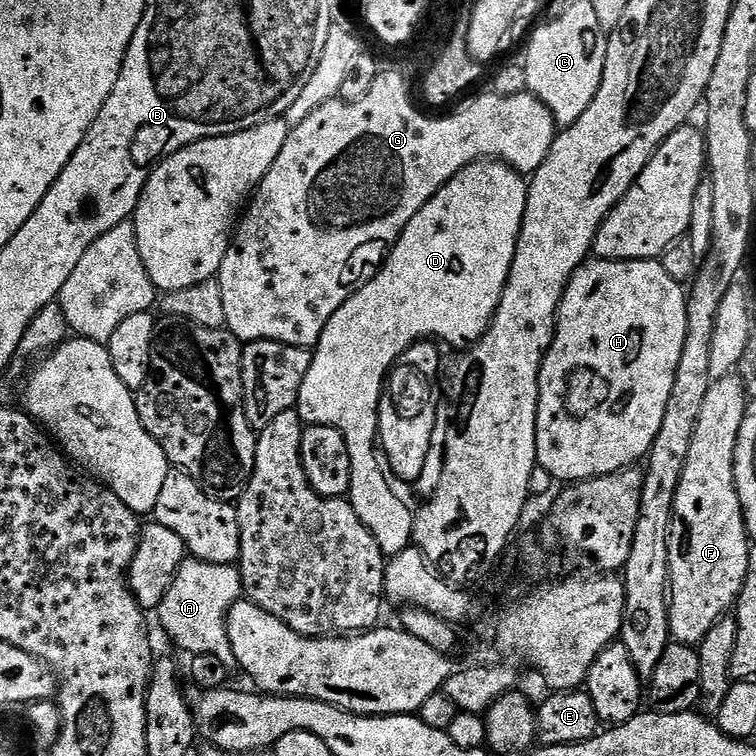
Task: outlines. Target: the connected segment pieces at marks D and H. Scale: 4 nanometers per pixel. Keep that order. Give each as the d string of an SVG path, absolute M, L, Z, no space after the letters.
M477 160L454 174L454 178L450 178L450 182L410 218L406 230L402 230L384 263L379 265L376 277L369 284L360 285L330 322L326 322L322 338L312 352L312 365L302 382L296 408L305 425L321 424L342 430L342 438L346 438L346 446L350 446L350 503L358 518L362 518L366 530L374 534L385 557L396 556L413 543L414 519L413 509L408 509L392 489L393 481L378 451L377 432L385 381L399 357L413 344L435 338L460 350L484 337L498 310L514 262L514 250L518 246L528 201L528 185L529 181L503 160Z
M599 258L589 259L580 265L580 269L570 278L570 282L564 291L564 297L560 303L560 309L556 311L556 333L552 339L552 345L540 367L540 401L538 402L538 410L536 411L536 462L537 465L546 470L550 470L553 481L568 480L564 482L579 482L582 480L593 480L596 476L605 476L606 474L614 474L623 468L630 468L639 465L641 461L647 457L654 446L654 438L658 438L658 429L662 426L662 418L666 414L666 402L670 399L670 389L674 386L674 374L678 370L678 358L682 358L682 346L686 342L686 306L688 305L688 296L685 289L678 283L674 282L674 278L670 278L670 274L666 274L666 270L662 270L659 259L654 260L602 260Z

